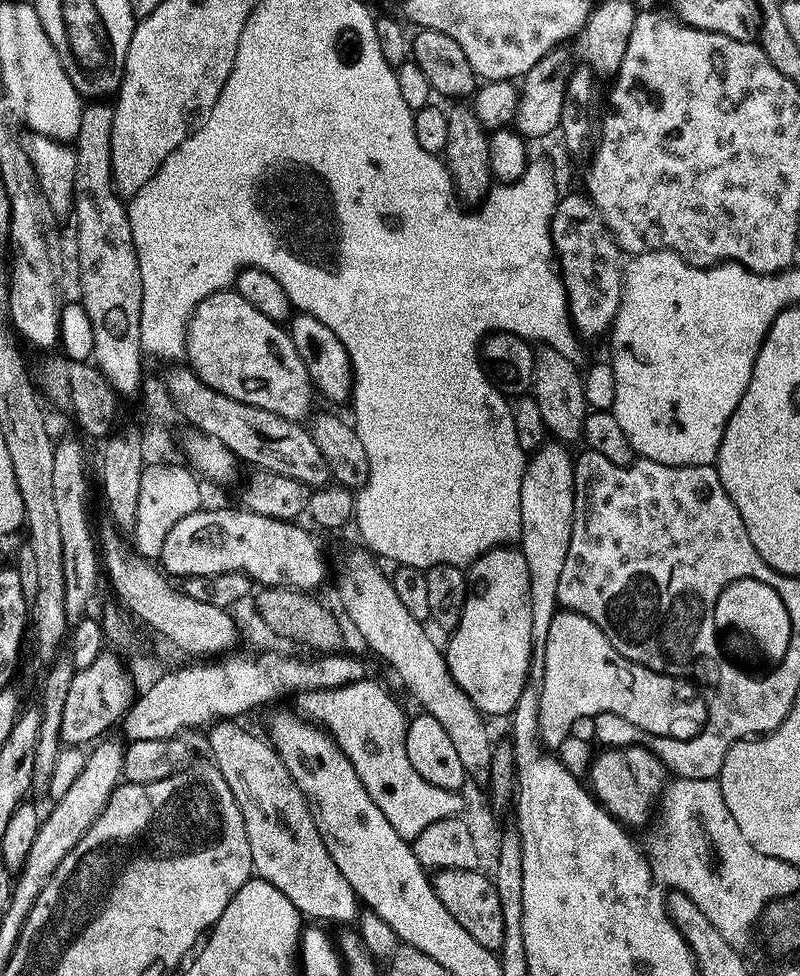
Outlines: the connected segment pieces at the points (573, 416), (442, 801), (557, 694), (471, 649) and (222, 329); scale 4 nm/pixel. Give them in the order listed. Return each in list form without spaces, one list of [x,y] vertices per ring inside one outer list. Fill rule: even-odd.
[[[541,347],[535,353],[536,365],[534,366],[531,391],[542,410],[542,418],[546,422],[549,433],[557,441],[580,440],[584,435],[584,427],[590,415],[588,403],[588,389],[582,372],[576,369],[577,361],[564,357],[552,347]]]
[[[369,678],[344,688],[309,692],[304,708],[317,725],[327,729],[346,758],[350,758],[354,770],[358,770],[358,778],[362,778],[362,786],[366,786],[370,798],[374,798],[374,806],[386,814],[386,822],[398,830],[403,840],[411,842],[424,830],[430,830],[434,822],[457,819],[463,813],[460,812],[464,808],[463,795],[430,786],[430,782],[410,766],[406,750],[409,721],[404,720],[402,709],[392,708],[387,690],[374,680]]]
[[[567,610],[557,612],[542,652],[544,679],[540,688],[540,740],[545,749],[559,750],[568,741],[571,726],[578,718],[597,717],[605,713],[626,718],[626,722],[638,726],[638,730],[646,730],[646,734],[661,736],[669,742],[698,738],[708,724],[708,706],[699,695],[687,696],[680,689],[681,681],[677,677],[663,676],[661,672],[630,662],[618,654],[610,638],[606,638],[598,625],[582,614]]]
[[[516,546],[495,548],[481,556],[466,572],[468,578],[468,601],[464,614],[451,633],[452,641],[446,644],[448,669],[460,691],[472,700],[485,717],[511,717],[518,706],[518,698],[530,687],[534,657],[534,618],[530,604],[530,570],[526,566],[523,551]]]
[[[235,290],[216,292],[210,298],[206,298],[206,302],[202,302],[197,306],[196,312],[193,314],[192,320],[188,324],[186,360],[192,371],[200,377],[201,382],[205,384],[207,388],[213,388],[213,390],[216,392],[226,394],[226,398],[234,398],[246,406],[258,406],[262,410],[270,410],[270,414],[278,414],[282,418],[286,418],[287,420],[294,420],[297,422],[307,421],[309,417],[313,415],[312,399],[317,399],[318,393],[312,383],[310,374],[306,370],[306,362],[302,362],[302,358],[294,346],[291,335],[289,335],[289,333],[285,331],[281,325],[275,324],[274,321],[270,318],[266,318],[266,314],[258,314],[258,310],[254,310],[254,306],[250,306],[250,302],[246,302],[246,298],[242,298],[239,292]]]

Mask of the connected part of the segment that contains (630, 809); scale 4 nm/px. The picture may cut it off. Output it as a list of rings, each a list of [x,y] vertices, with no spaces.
[[[617,748],[601,753],[601,756],[599,753],[595,757],[590,768],[590,777],[592,776],[590,788],[595,799],[629,829],[646,825],[651,814],[653,817],[657,811],[666,791],[666,785],[670,780],[669,769],[665,768],[660,757],[655,756],[649,748]]]

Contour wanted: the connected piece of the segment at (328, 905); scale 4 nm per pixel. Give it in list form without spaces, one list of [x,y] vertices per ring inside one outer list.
[[[236,722],[217,723],[207,733],[208,744],[216,755],[216,764],[220,767],[217,768],[219,775],[224,776],[230,790],[234,790],[234,798],[242,810],[242,818],[246,822],[246,834],[250,838],[255,875],[261,880],[270,882],[270,886],[282,890],[282,894],[286,894],[286,898],[294,902],[300,915],[309,921],[323,922],[325,925],[355,925],[360,919],[361,902],[356,896],[354,886],[350,886],[350,882],[342,878],[342,870],[334,866],[334,858],[330,858],[330,850],[326,850],[322,834],[318,834],[318,826],[314,822],[302,790],[298,790],[290,770],[286,770],[284,760],[276,753],[271,743],[267,739],[259,740],[258,737],[251,736],[246,729],[239,728],[238,725]]]

